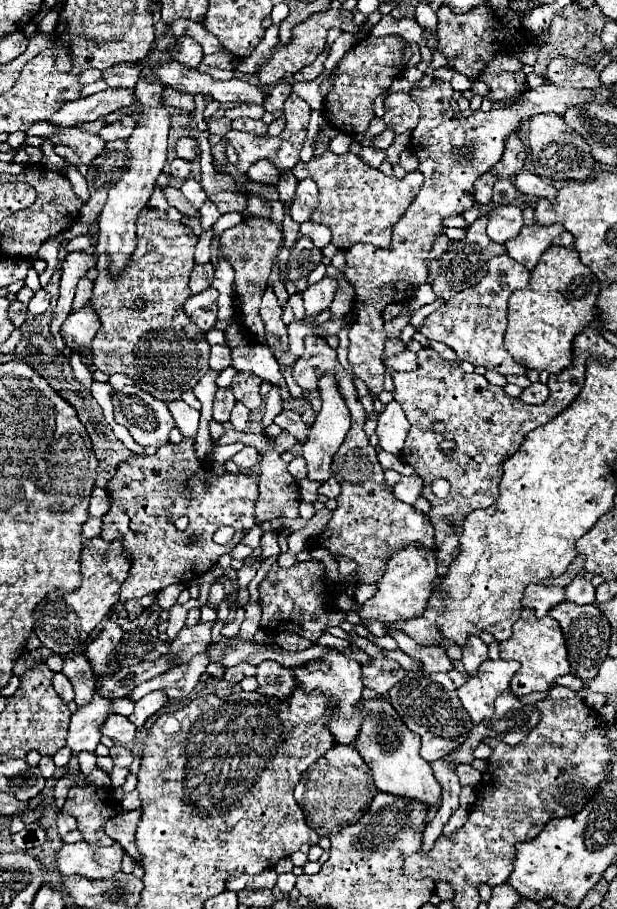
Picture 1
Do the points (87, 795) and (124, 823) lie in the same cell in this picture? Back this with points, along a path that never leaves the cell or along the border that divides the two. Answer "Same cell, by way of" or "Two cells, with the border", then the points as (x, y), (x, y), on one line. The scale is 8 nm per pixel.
Two cells, with the border (114, 843), (114, 840), (105, 832), (104, 827), (105, 824), (111, 818), (114, 818), (117, 815), (117, 813)

